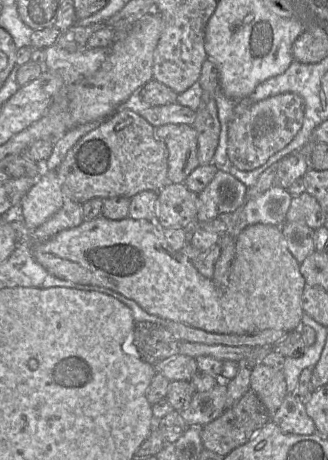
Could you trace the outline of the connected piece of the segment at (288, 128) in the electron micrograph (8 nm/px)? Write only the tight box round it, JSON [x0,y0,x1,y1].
[228,93,304,171]

